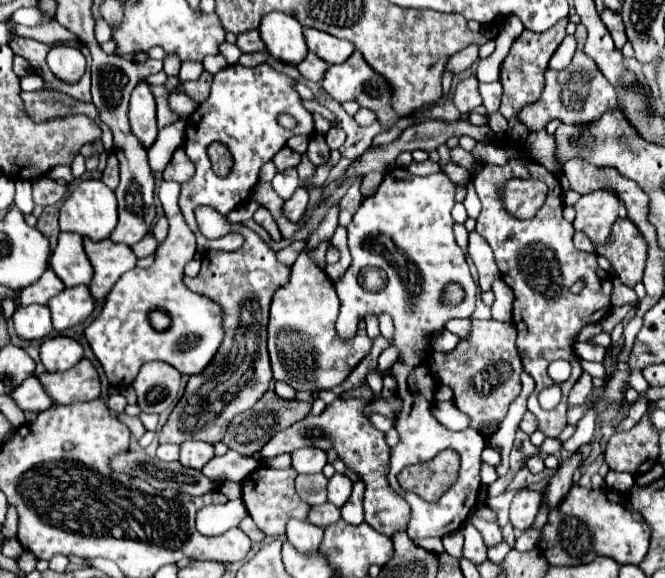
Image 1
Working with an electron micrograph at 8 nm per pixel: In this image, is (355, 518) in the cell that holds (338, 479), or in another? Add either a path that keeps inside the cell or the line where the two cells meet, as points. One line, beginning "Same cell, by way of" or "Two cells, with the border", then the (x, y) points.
Two cells, with the border (340, 509), (345, 505), (345, 502), (347, 502), (349, 496), (351, 496), (352, 487), (354, 484)

